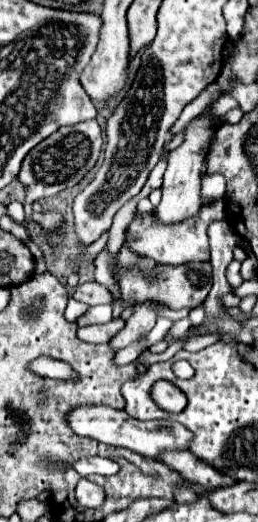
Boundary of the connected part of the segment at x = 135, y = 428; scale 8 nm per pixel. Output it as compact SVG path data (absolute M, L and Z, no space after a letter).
M85 405L85 407L75 407L69 415L67 415L67 423L69 427L81 435L81 437L89 437L95 441L101 441L105 445L113 445L113 447L125 447L131 449L135 453L141 453L143 457L153 457L157 459L157 455L163 449L183 449L187 451L189 441L193 439L191 431L187 431L181 423L177 421L169 421L169 419L159 419L159 421L137 421L133 417L129 417L125 411L113 409L109 405Z

